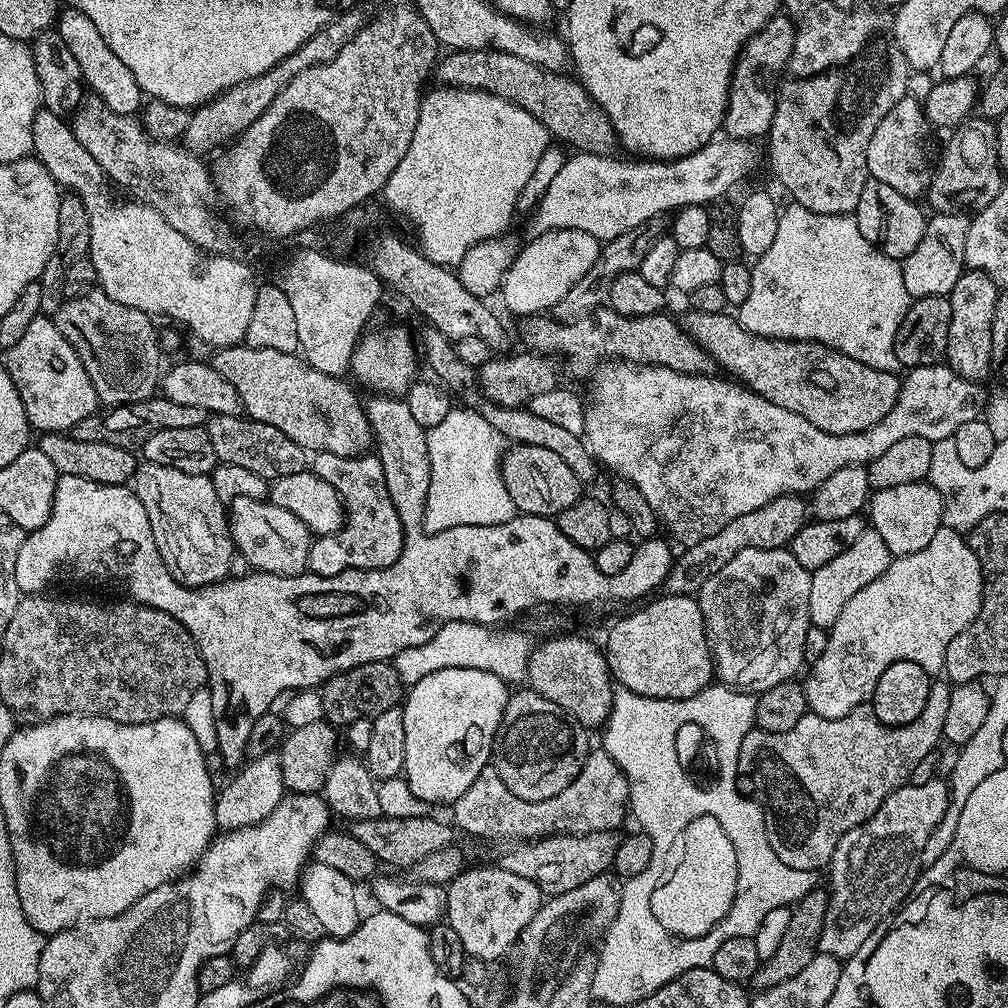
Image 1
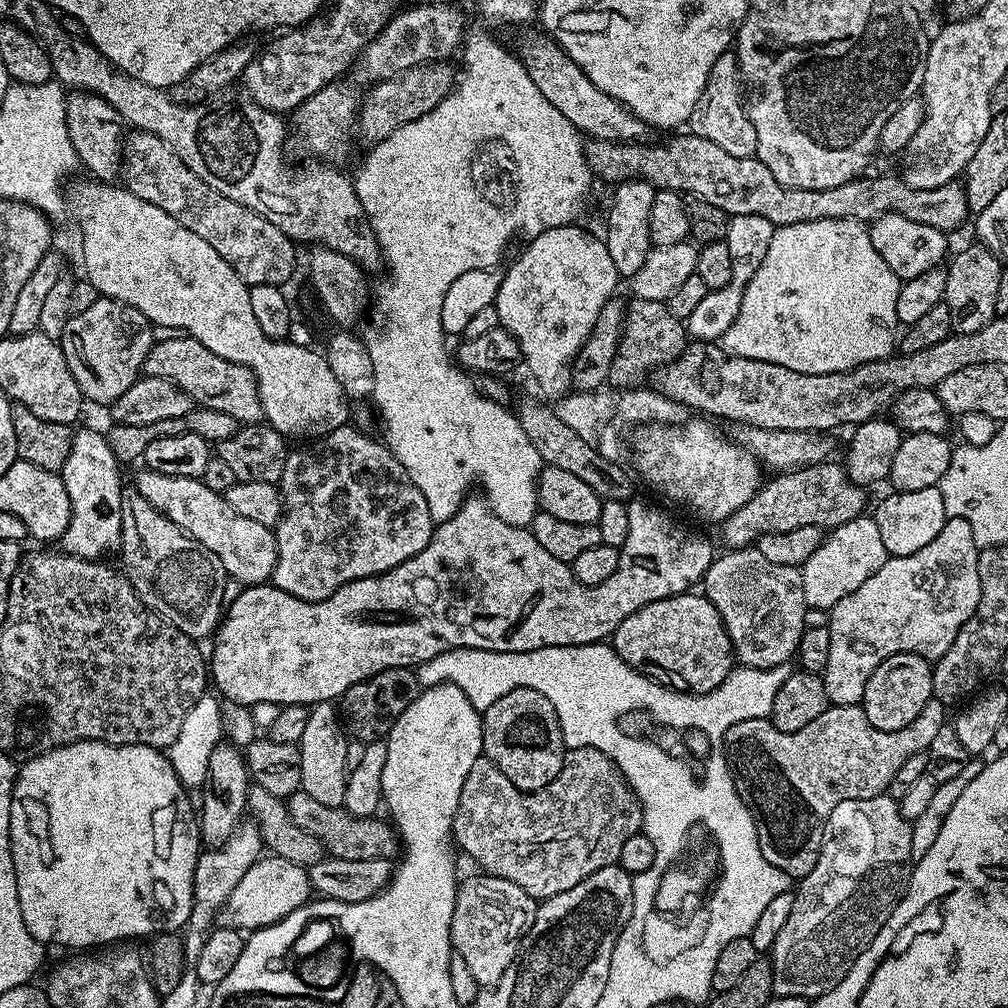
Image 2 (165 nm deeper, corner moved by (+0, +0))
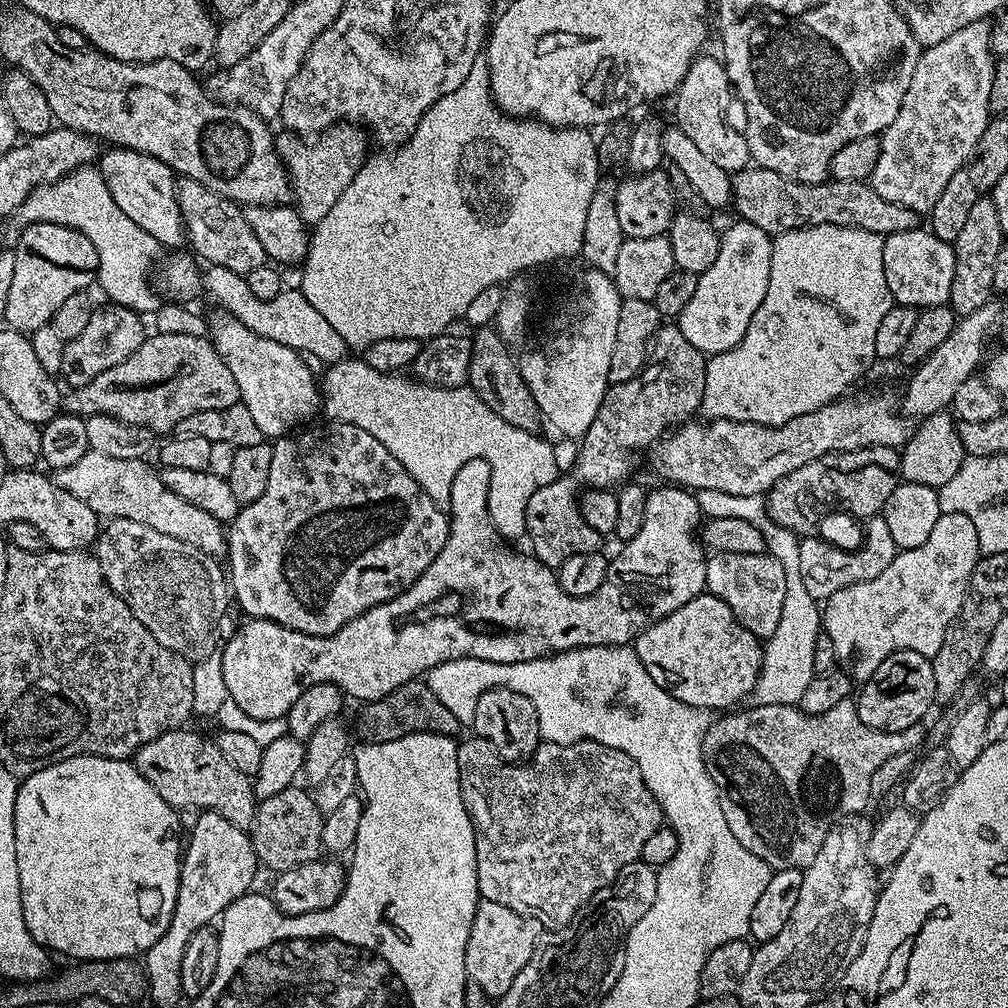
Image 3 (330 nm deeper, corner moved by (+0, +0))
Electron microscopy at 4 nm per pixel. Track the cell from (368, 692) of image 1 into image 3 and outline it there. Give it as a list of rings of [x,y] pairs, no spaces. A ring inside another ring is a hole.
[[[417,678],[398,686],[386,698],[369,700],[363,705],[360,717],[356,720],[356,728],[360,731],[360,740],[365,744],[381,744],[394,742],[394,738],[406,738],[406,734],[415,732],[437,732],[443,736],[459,737],[462,726],[446,706],[434,695],[434,690],[423,679]]]

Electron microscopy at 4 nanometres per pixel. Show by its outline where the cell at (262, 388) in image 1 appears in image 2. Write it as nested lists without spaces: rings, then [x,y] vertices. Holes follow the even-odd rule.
[[[176,334],[173,337],[162,341],[159,339],[153,343],[144,363],[144,372],[147,375],[174,382],[181,390],[190,394],[197,405],[230,414],[241,425],[263,421],[257,382],[248,367],[218,357],[218,354],[214,354],[197,339],[183,334]]]

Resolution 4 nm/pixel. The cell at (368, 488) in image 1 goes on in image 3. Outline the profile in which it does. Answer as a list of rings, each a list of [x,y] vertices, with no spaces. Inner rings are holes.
[[[324,422],[321,428],[312,428],[309,432],[297,431],[295,434],[277,436],[271,441],[272,453],[270,454],[270,479],[266,482],[266,490],[258,499],[239,509],[236,517],[227,525],[226,535],[228,537],[228,551],[226,553],[226,572],[230,577],[230,592],[240,603],[240,608],[245,617],[253,620],[269,620],[278,622],[290,630],[298,630],[302,634],[314,634],[315,636],[333,636],[342,626],[346,626],[354,618],[358,618],[366,610],[402,594],[419,576],[438,558],[438,550],[446,546],[448,537],[449,517],[445,509],[434,506],[430,494],[414,482],[414,478],[374,438],[374,434],[366,434],[353,424],[341,424],[339,422]]]

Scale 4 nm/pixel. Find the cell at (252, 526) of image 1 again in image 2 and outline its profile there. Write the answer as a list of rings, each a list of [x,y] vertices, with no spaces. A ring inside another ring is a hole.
[[[140,470],[134,488],[142,494],[142,498],[146,498],[146,502],[150,502],[150,506],[170,518],[170,522],[206,546],[206,550],[218,554],[218,562],[222,562],[224,571],[233,581],[241,580],[244,586],[271,581],[276,565],[276,537],[273,529],[238,514],[225,497],[210,490],[203,479]]]

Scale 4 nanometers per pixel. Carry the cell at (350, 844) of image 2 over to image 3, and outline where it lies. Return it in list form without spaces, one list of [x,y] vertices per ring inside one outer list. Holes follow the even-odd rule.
[[[298,786],[288,787],[273,797],[261,799],[256,805],[256,815],[250,829],[257,861],[279,874],[321,859],[324,852],[324,818],[325,813],[320,811],[315,795],[311,791],[303,792]]]

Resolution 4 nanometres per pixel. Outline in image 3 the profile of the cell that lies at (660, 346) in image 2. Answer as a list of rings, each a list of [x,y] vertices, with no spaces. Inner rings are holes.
[[[668,322],[660,327],[643,372],[630,382],[611,385],[602,398],[602,406],[594,422],[590,422],[590,430],[582,437],[584,445],[572,469],[530,494],[530,502],[526,502],[524,536],[532,543],[531,555],[546,567],[558,570],[562,562],[574,558],[574,554],[601,551],[602,537],[582,516],[582,493],[590,488],[611,489],[620,472],[631,470],[632,452],[651,449],[665,433],[691,421],[695,417],[692,415],[701,411],[707,365],[704,353],[686,342],[679,326]]]

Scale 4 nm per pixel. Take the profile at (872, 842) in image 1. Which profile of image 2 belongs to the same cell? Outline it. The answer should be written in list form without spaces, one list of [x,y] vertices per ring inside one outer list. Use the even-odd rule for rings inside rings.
[[[885,794],[883,796],[875,796],[874,798],[838,802],[838,806],[834,806],[834,810],[830,810],[828,820],[824,823],[818,862],[814,866],[814,870],[810,870],[810,874],[806,874],[799,881],[800,888],[798,884],[798,887],[795,889],[794,906],[790,910],[790,918],[782,925],[782,931],[778,933],[778,938],[774,938],[772,943],[770,963],[772,966],[773,993],[778,996],[797,996],[811,1002],[816,997],[834,990],[834,986],[838,986],[838,982],[842,982],[842,978],[846,978],[846,974],[852,969],[853,962],[862,954],[862,950],[866,950],[866,946],[870,946],[870,942],[874,942],[878,930],[882,930],[882,926],[888,921],[892,911],[896,909],[896,903],[903,898],[904,892],[908,888],[909,865],[912,863],[912,825],[900,812],[899,803],[891,795]]]

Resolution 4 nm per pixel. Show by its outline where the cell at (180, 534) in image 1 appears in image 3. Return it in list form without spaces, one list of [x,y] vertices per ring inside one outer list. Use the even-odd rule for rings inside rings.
[[[112,518],[103,525],[100,535],[96,538],[94,555],[102,566],[102,574],[110,586],[110,590],[114,590],[114,594],[118,594],[128,603],[134,618],[138,618],[138,622],[142,622],[142,626],[146,626],[146,630],[150,630],[150,634],[154,634],[154,638],[158,638],[158,642],[162,642],[162,646],[182,654],[187,660],[193,662],[204,660],[212,651],[214,651],[213,653],[217,651],[216,635],[220,632],[220,623],[224,620],[224,611],[228,608],[228,600],[230,604],[230,584],[226,579],[225,569],[221,565],[220,568],[216,565],[219,563],[203,556],[194,546],[190,546],[186,542],[178,542],[178,538],[170,538],[170,534],[158,534],[158,530],[153,530],[151,526],[142,526],[142,522],[130,522],[130,518]]]

